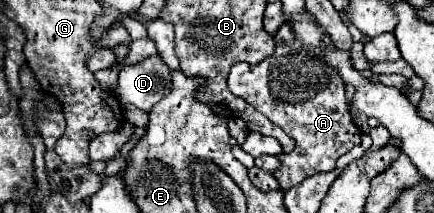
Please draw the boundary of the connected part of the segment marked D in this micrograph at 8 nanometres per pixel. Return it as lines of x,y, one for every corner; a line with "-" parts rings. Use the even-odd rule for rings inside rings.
152,55
120,69
116,95
120,103
136,105
148,113
164,95
168,95
172,85
170,79
168,65
158,55

